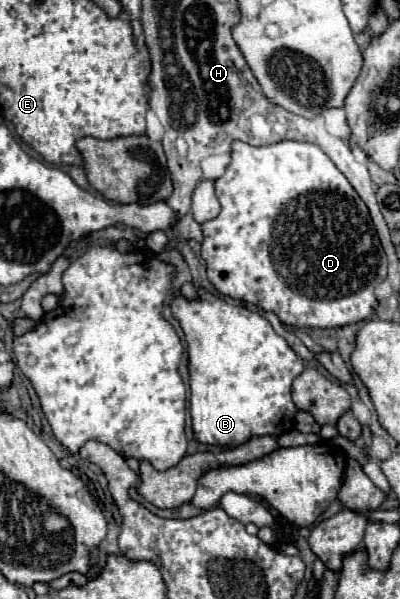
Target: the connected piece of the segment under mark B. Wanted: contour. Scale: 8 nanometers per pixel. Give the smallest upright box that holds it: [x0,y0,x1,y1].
[172,291,304,447]

